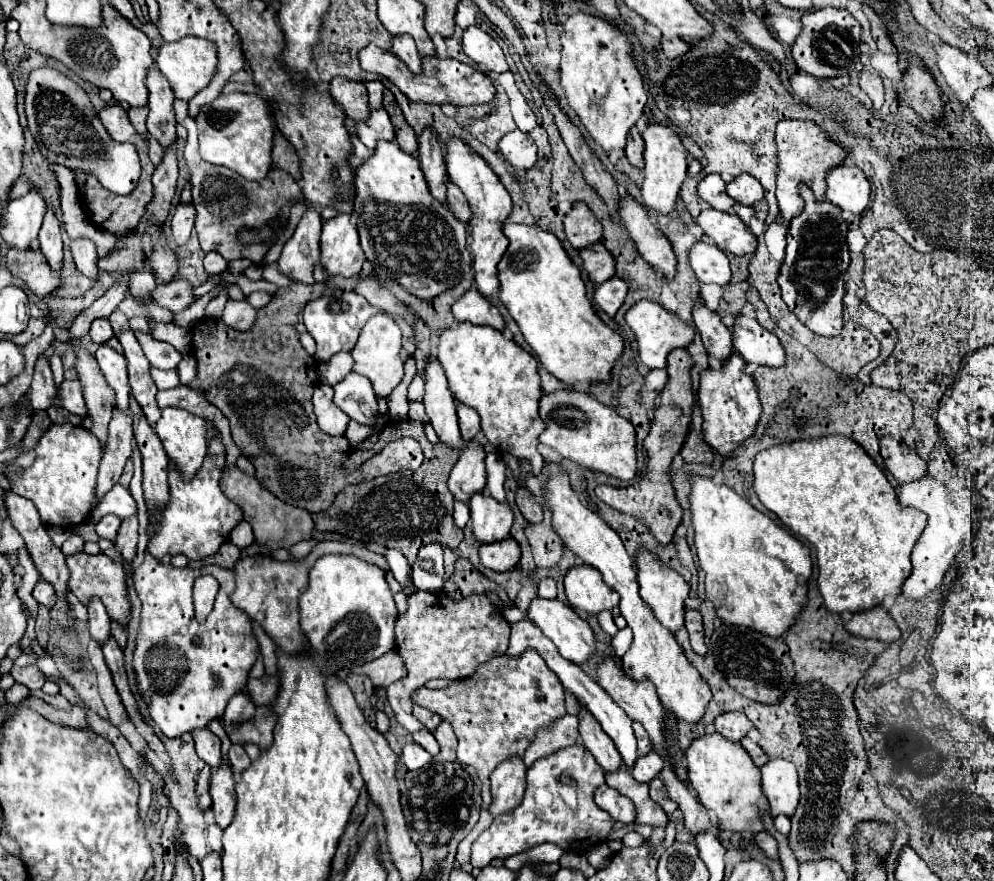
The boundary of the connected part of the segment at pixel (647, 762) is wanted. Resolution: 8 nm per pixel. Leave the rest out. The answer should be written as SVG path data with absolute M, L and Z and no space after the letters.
M651 751L651 753L641 755L641 757L637 759L637 763L635 763L635 767L633 767L631 773L633 773L633 777L635 777L637 781L649 783L655 775L659 775L659 771L663 769L663 765L665 765L663 757L659 757L655 751Z

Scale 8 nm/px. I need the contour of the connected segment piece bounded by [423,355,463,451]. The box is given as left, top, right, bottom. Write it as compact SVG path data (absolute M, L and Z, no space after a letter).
M435 355L427 357L427 365L423 369L423 379L425 379L423 405L431 419L431 425L445 445L459 451L463 447L463 439L461 439L459 425L457 425L455 397L449 391L447 377L445 377L439 361L435 361Z

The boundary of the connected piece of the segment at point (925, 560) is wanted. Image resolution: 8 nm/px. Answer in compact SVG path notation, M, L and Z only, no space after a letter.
M931 475L921 477L919 481L909 481L903 483L899 489L899 501L903 505L915 507L923 513L927 513L929 521L927 527L923 529L919 541L913 547L913 573L911 577L905 581L903 585L903 593L909 599L923 599L929 591L935 591L945 575L945 571L951 567L955 555L959 553L965 535L971 531L971 513L973 513L973 505L971 505L971 493L965 489L965 493L953 501L951 491L937 479L933 479Z

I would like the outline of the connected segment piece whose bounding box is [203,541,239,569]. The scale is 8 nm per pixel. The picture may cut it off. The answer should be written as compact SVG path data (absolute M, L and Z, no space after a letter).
M229 541L219 549L219 553L215 553L213 557L203 559L203 565L219 565L219 567L227 567L233 569L233 563L239 559L239 549L235 545L231 545Z

